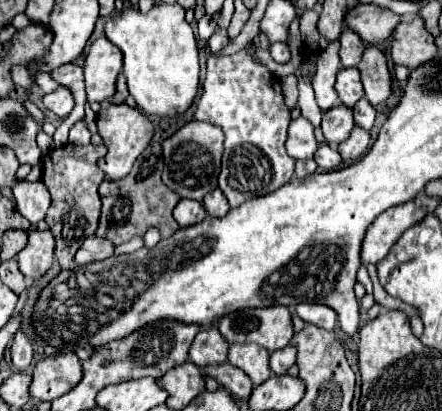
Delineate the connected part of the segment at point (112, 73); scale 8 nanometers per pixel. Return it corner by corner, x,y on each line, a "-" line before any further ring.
105,36
97,38
85,58
87,102
103,102
115,94
115,82
121,72
123,54

